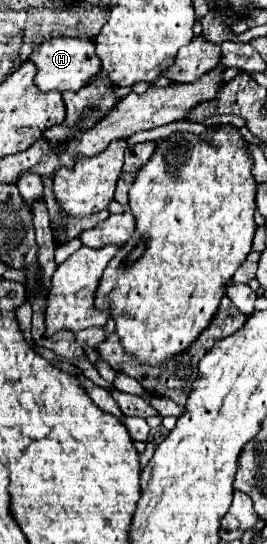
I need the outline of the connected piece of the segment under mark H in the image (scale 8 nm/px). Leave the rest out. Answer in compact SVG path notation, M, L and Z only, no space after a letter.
M59 37L43 41L33 49L29 61L37 67L35 87L39 91L79 91L89 81L89 77L93 77L101 69L101 61L95 53L95 43L89 39Z

